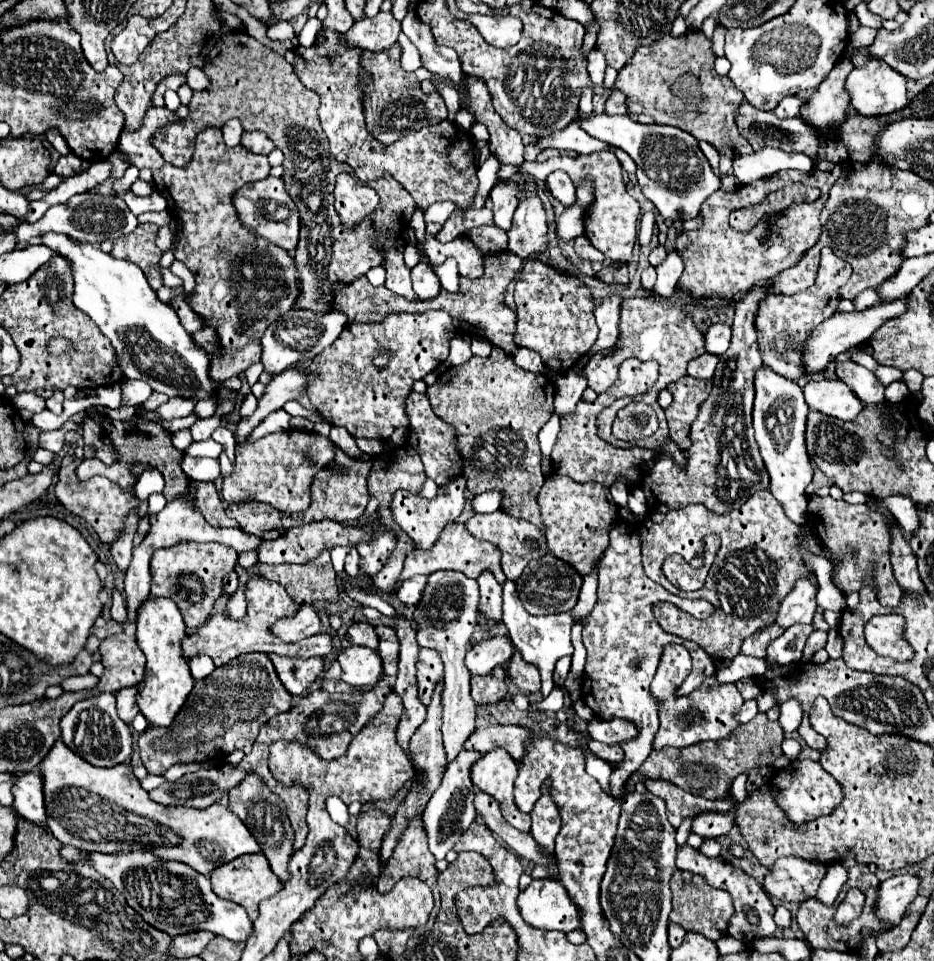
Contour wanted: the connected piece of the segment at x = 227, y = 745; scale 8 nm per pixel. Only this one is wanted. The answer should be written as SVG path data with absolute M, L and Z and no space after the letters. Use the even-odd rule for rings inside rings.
M243 654L243 662L219 666L207 678L195 682L195 688L191 690L187 702L183 704L181 712L173 718L169 728L149 726L141 734L141 740L139 740L141 762L151 774L165 774L165 770L169 770L173 764L203 762L207 758L227 756L233 750L243 750L245 754L249 754L253 748L253 742L259 734L259 728L265 722L269 722L275 714L287 712L291 708L291 700L293 700L293 696L281 684L281 680L273 668L273 662L269 660L267 654Z

